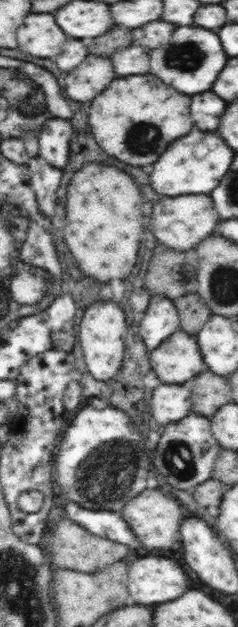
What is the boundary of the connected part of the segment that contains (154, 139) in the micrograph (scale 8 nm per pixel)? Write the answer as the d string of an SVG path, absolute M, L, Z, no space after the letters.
M131 75L111 81L111 85L91 101L89 127L95 141L123 163L143 167L155 163L165 147L191 131L191 97L181 95L155 75Z

